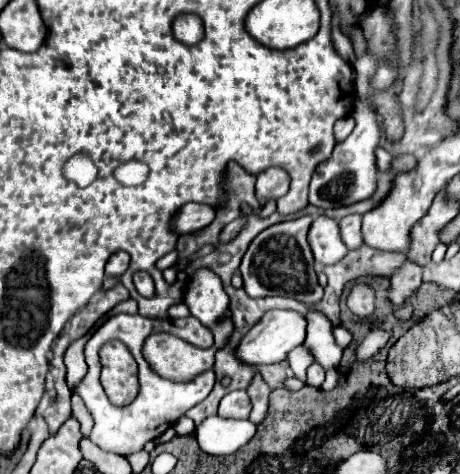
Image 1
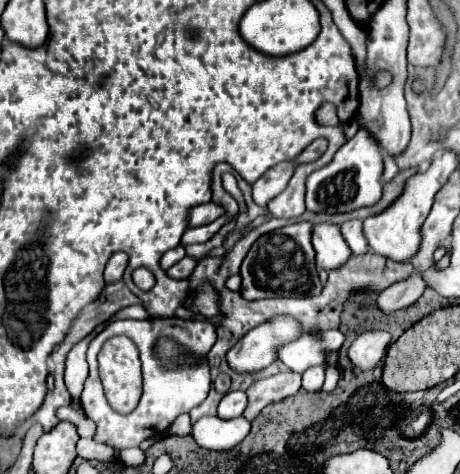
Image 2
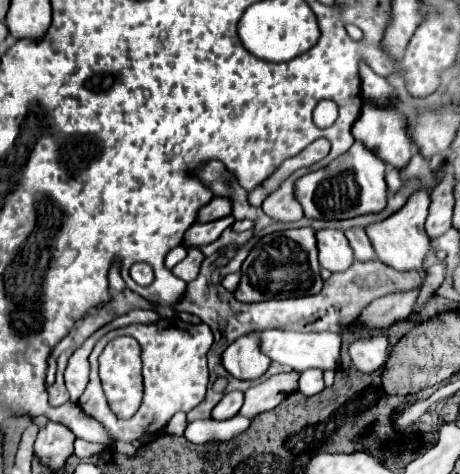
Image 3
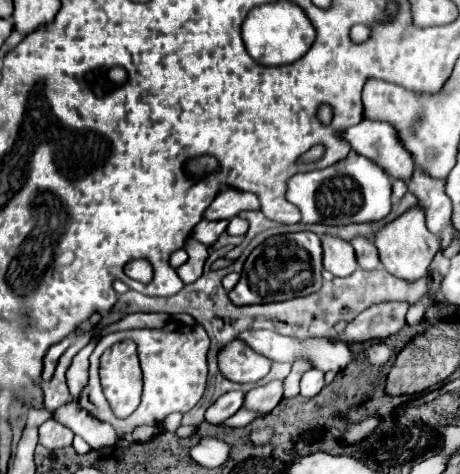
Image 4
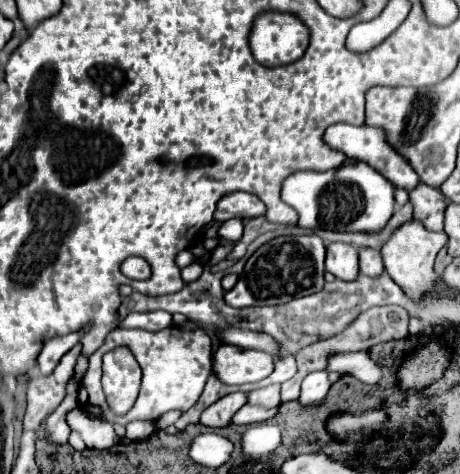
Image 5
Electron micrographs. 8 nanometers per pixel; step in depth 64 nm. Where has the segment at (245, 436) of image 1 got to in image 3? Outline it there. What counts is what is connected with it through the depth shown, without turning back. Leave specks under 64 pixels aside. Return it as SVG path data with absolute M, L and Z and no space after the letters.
M240 414L234 418L228 418L226 422L206 418L206 420L190 422L186 426L184 436L194 444L220 444L236 438L238 434L248 430L248 426L250 426L250 420Z

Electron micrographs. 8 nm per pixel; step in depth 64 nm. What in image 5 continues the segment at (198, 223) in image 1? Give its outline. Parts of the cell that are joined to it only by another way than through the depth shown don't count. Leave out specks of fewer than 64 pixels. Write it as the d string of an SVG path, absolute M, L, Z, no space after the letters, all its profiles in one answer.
M230 192L218 200L214 210L214 220L226 222L230 218L254 218L262 216L264 212L266 208L258 196L248 192Z

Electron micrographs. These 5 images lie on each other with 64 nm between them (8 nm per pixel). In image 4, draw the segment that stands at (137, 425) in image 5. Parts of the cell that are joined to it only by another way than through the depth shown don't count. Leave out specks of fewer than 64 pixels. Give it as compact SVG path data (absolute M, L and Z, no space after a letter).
M140 426L140 428L136 428L136 432L134 432L132 436L134 436L136 442L148 442L148 440L152 440L158 432L160 432L158 428L152 428L152 426Z

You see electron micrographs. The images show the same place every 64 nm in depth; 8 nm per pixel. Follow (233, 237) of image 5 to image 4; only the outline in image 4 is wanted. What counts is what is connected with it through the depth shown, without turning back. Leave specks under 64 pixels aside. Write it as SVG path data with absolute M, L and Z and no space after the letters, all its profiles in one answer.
M236 216L230 220L230 223L226 230L230 235L239 236L244 235L247 232L248 227L249 223L247 220Z

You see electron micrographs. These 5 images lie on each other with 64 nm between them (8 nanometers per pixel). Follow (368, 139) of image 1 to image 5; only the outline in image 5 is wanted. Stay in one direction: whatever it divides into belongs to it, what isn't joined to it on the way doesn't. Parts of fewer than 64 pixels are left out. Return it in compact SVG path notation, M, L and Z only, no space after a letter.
M346 160L340 168L334 170L290 174L282 186L282 200L298 212L298 226L302 228L326 228L336 232L378 232L394 212L394 184L390 184L384 176L380 176L380 172L370 168L370 164L364 164L362 160Z

